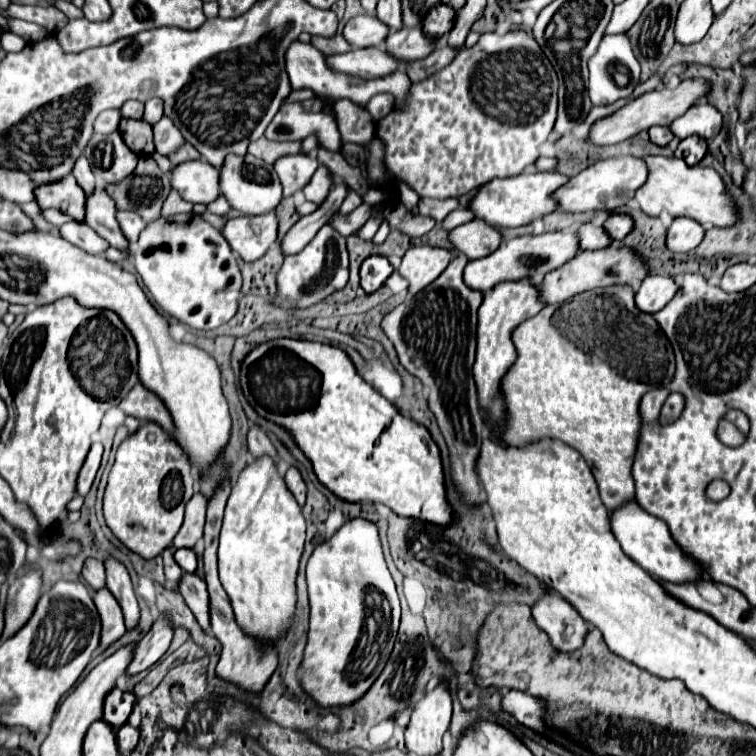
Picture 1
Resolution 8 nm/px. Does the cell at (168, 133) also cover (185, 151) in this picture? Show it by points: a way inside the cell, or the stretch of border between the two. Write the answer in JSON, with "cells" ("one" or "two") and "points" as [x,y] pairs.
{"cells":"two","points":[[169,157],[169,154],[177,150],[177,148],[179,148],[179,146],[181,146],[181,144],[183,144],[184,141]]}

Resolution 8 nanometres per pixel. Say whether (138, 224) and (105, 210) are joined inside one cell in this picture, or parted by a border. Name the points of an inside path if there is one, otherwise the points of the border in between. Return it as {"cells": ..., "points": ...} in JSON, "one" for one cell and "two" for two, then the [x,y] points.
{"cells":"two","points":[[118,211],[116,213],[117,222],[119,222],[119,226],[121,227],[123,234],[127,237],[127,240],[129,240],[129,242],[132,245]]}

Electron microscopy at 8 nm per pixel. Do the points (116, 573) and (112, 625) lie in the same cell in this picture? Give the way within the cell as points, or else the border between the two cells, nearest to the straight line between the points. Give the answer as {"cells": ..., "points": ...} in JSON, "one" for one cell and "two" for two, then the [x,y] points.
{"cells":"two","points":[[106,587],[111,591],[111,594],[115,596],[117,602],[119,603],[119,606],[121,607],[121,610],[123,611],[126,629]]}

